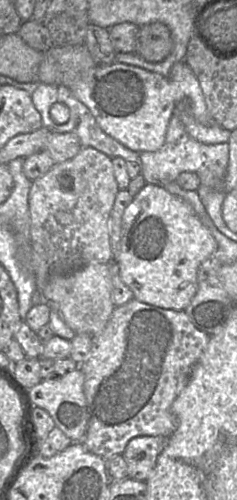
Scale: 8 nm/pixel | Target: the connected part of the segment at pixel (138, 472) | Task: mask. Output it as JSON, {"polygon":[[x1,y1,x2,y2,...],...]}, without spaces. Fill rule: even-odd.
{"polygon":[[138,436,130,440,122,454,127,464,127,478,145,482,167,443,168,437,164,436]]}

